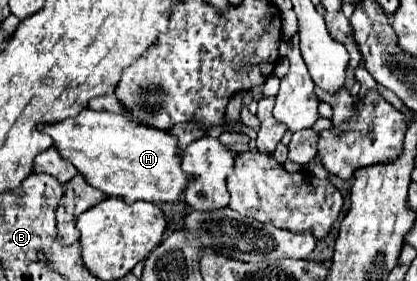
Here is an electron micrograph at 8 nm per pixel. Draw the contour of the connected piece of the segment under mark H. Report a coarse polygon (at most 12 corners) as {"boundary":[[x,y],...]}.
{"boundary":[[84,109],[44,123],[86,183],[126,203],[176,203],[176,139]]}

